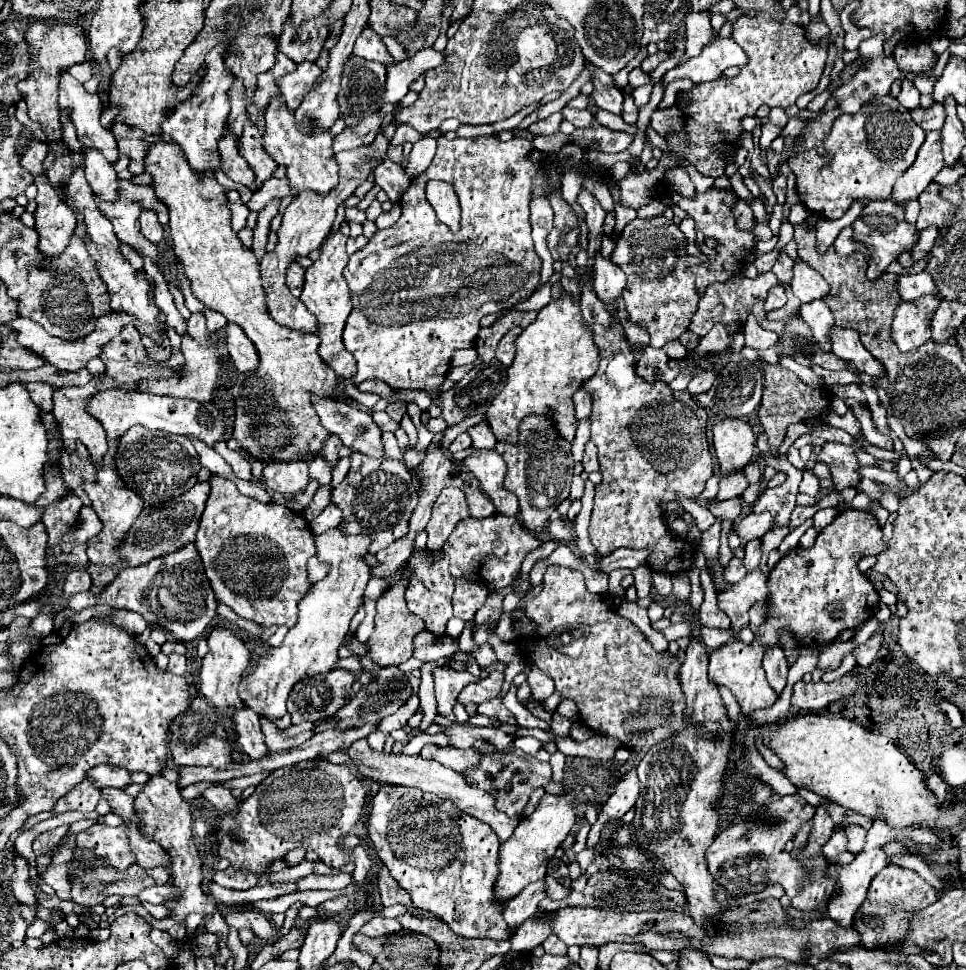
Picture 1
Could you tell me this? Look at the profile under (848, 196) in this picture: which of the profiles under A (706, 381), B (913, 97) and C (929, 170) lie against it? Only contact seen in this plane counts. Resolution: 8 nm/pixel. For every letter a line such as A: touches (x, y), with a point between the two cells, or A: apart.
A: apart
B: touches (902, 104)
C: touches (910, 165)

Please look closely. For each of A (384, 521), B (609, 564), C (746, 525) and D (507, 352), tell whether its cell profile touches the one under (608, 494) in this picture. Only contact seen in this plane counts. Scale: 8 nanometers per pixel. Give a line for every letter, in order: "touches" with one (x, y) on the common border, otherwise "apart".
A: apart
B: touches (631, 548)
C: apart
D: apart

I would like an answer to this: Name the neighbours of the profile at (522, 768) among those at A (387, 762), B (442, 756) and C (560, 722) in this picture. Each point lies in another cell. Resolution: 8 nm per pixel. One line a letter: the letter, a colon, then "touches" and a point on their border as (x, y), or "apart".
A: touches (490, 794)
B: touches (473, 767)
C: apart

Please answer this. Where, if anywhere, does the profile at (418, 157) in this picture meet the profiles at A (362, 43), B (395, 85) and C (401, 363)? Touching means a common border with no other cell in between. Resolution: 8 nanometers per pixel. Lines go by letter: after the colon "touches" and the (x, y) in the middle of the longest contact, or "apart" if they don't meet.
A: apart
B: apart
C: touches (430, 163)

